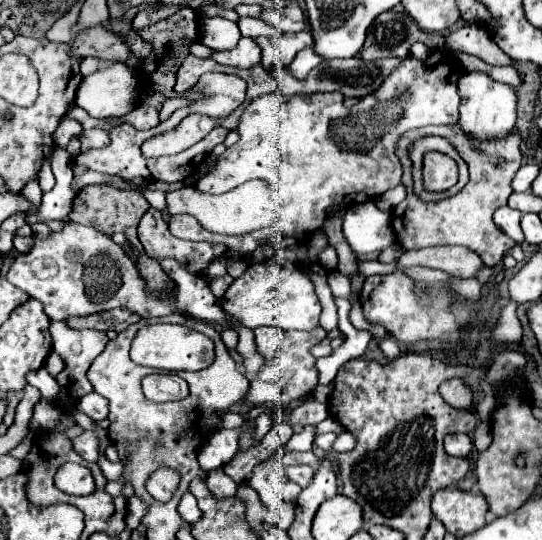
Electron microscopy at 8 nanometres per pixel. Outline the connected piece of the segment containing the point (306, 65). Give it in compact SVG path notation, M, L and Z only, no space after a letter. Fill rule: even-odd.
M310 44L310 46L306 46L306 48L294 58L294 62L292 62L288 68L296 74L296 78L304 78L304 76L306 76L314 66L318 66L322 60L324 60L324 58L314 52L314 44Z

